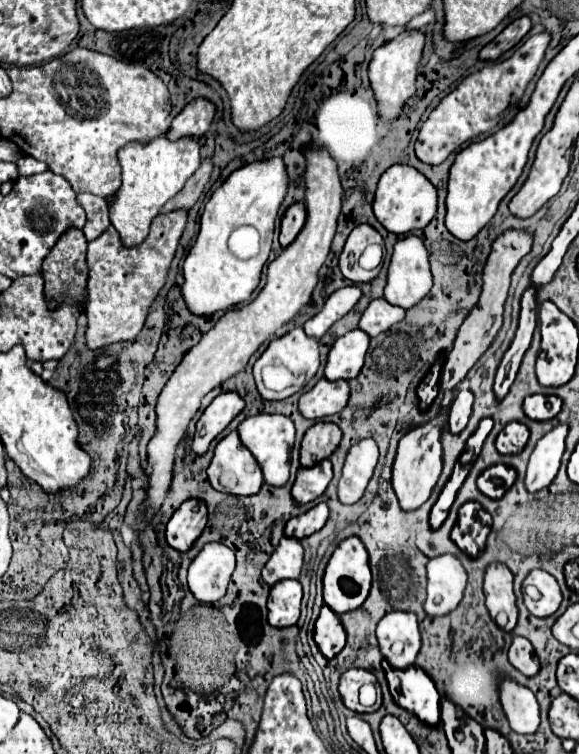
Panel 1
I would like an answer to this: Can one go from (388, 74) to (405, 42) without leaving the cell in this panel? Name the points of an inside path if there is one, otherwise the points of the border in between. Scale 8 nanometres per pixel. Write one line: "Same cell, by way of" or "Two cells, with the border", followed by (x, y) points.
Same cell, by way of (397, 58)

